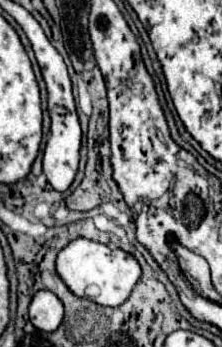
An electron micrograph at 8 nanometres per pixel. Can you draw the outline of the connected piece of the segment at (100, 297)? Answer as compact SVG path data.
M76 239L68 243L56 259L56 271L62 277L62 281L70 287L70 291L78 297L86 297L94 303L106 305L106 307L118 307L122 305L128 295L132 293L134 285L140 279L140 263L122 249L112 249L104 243L96 243L90 239Z

